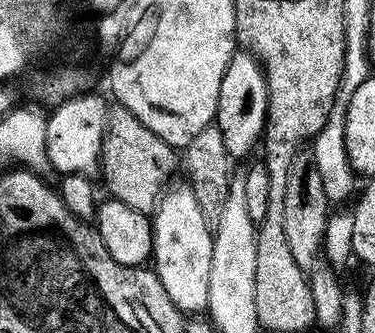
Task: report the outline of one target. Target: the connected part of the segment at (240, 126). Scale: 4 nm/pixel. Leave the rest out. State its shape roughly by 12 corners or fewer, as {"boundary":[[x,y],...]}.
{"boundary":[[237,51],[222,75],[214,123],[233,159],[268,123],[260,62]]}

